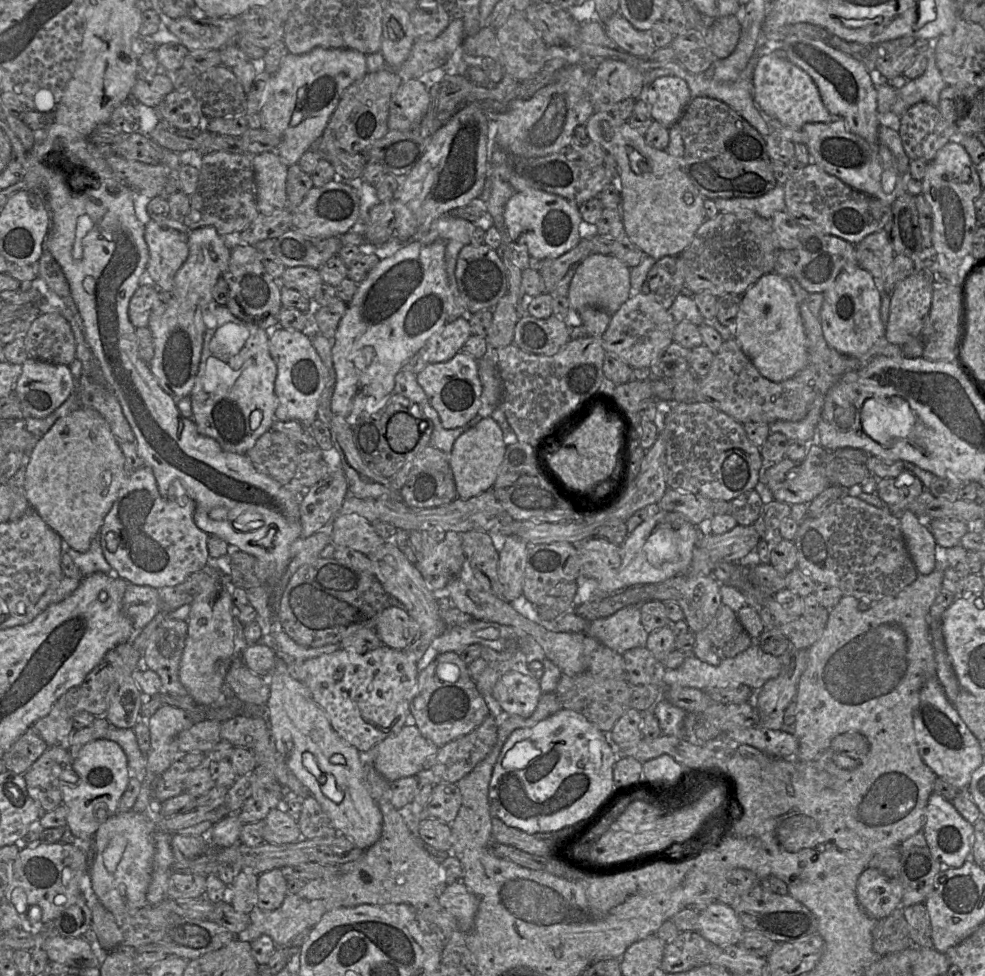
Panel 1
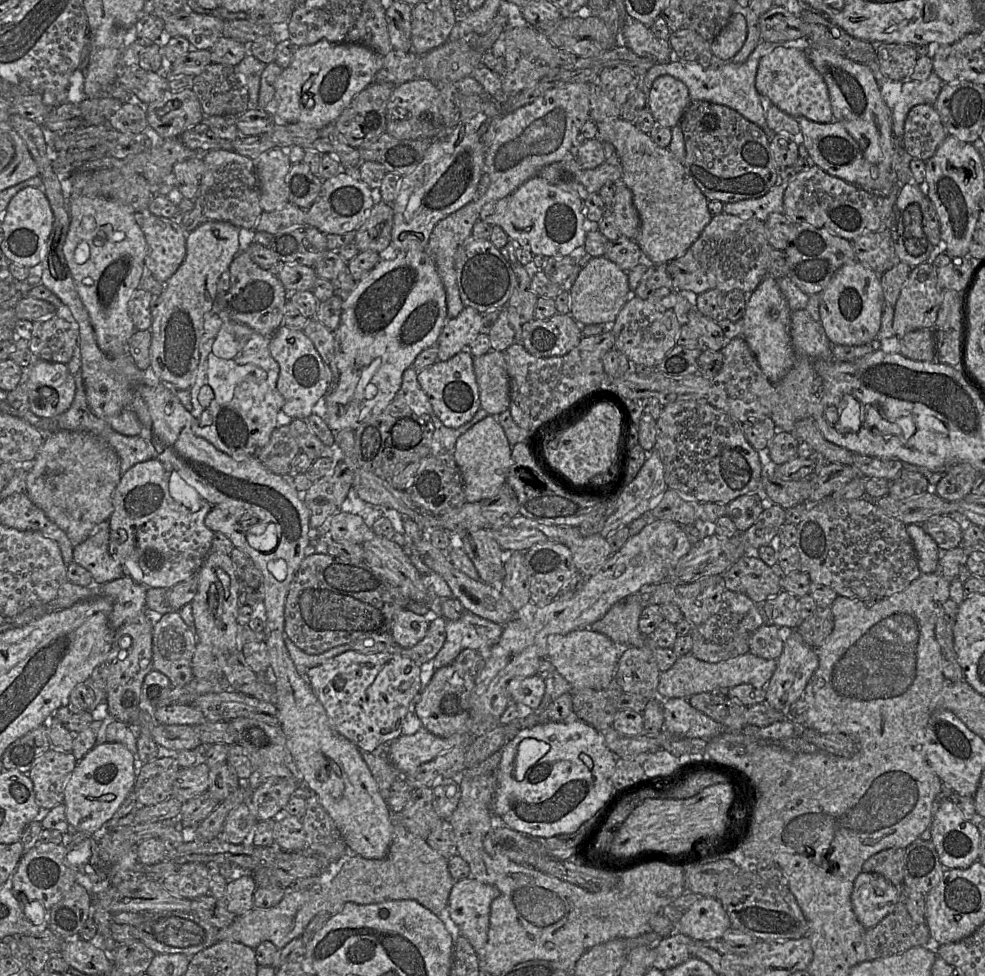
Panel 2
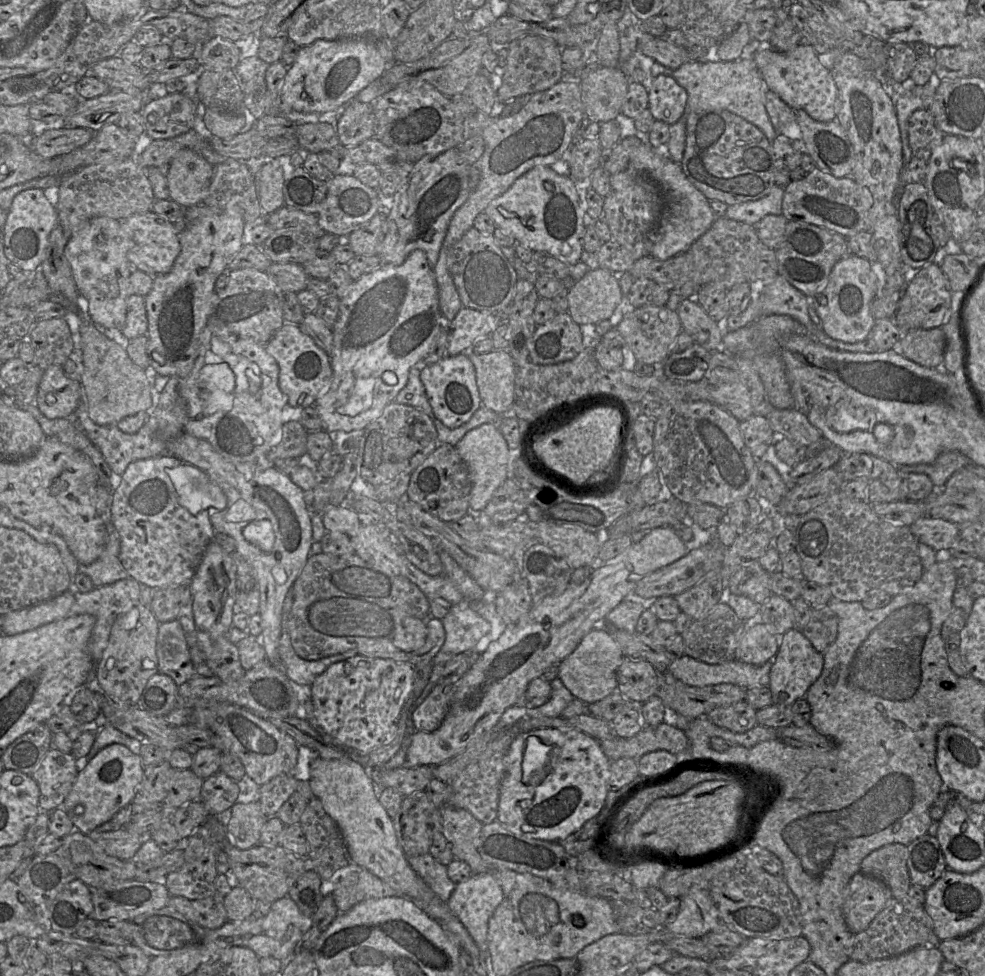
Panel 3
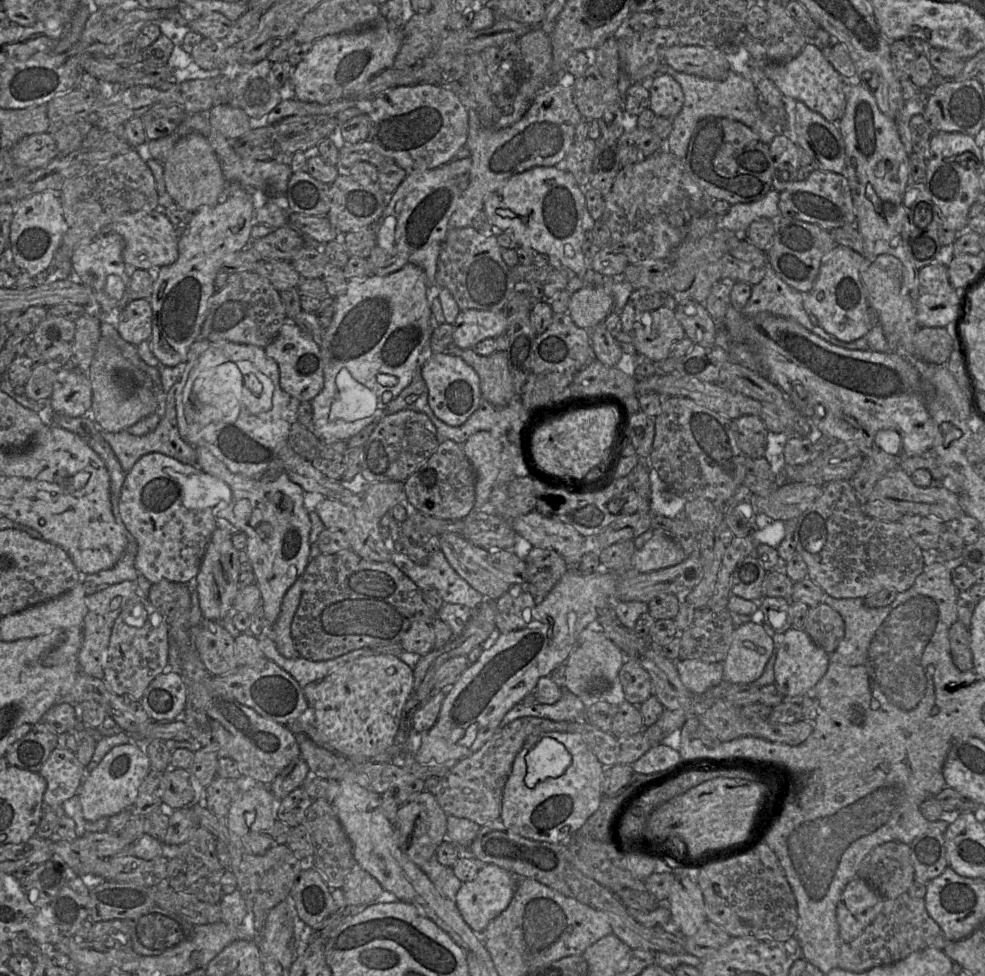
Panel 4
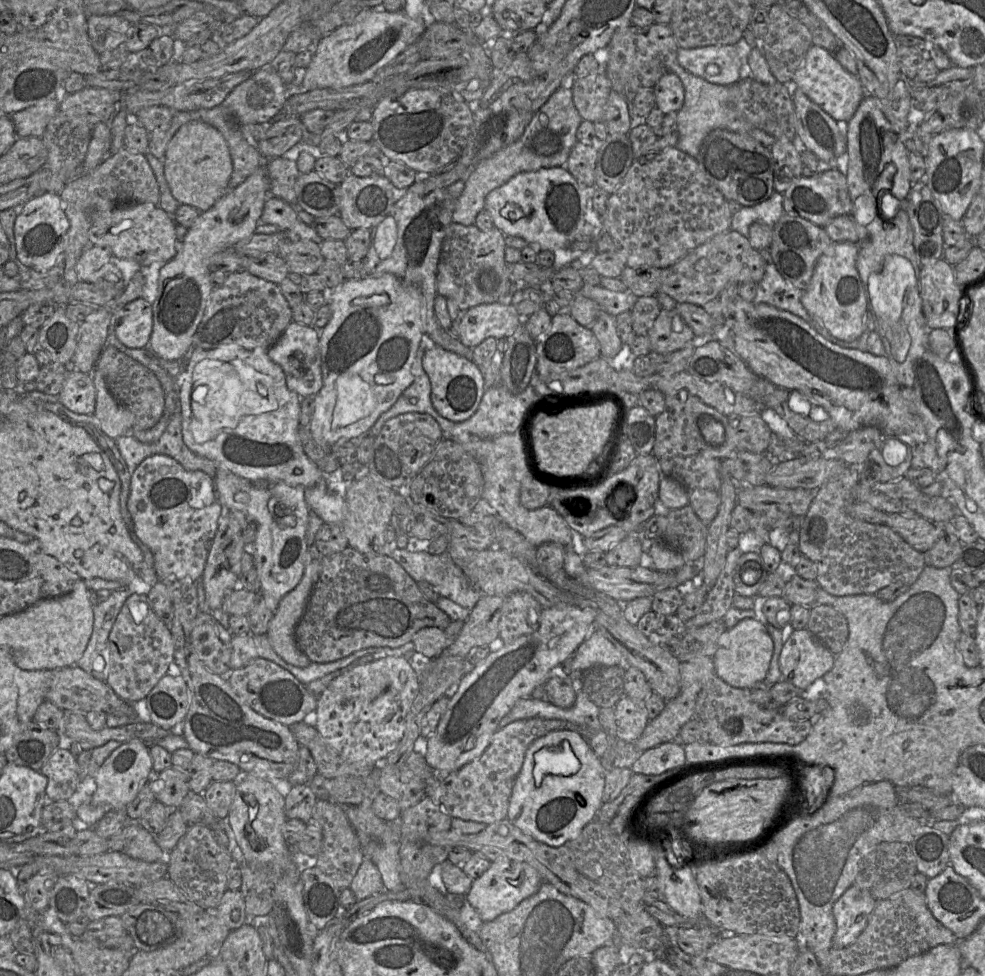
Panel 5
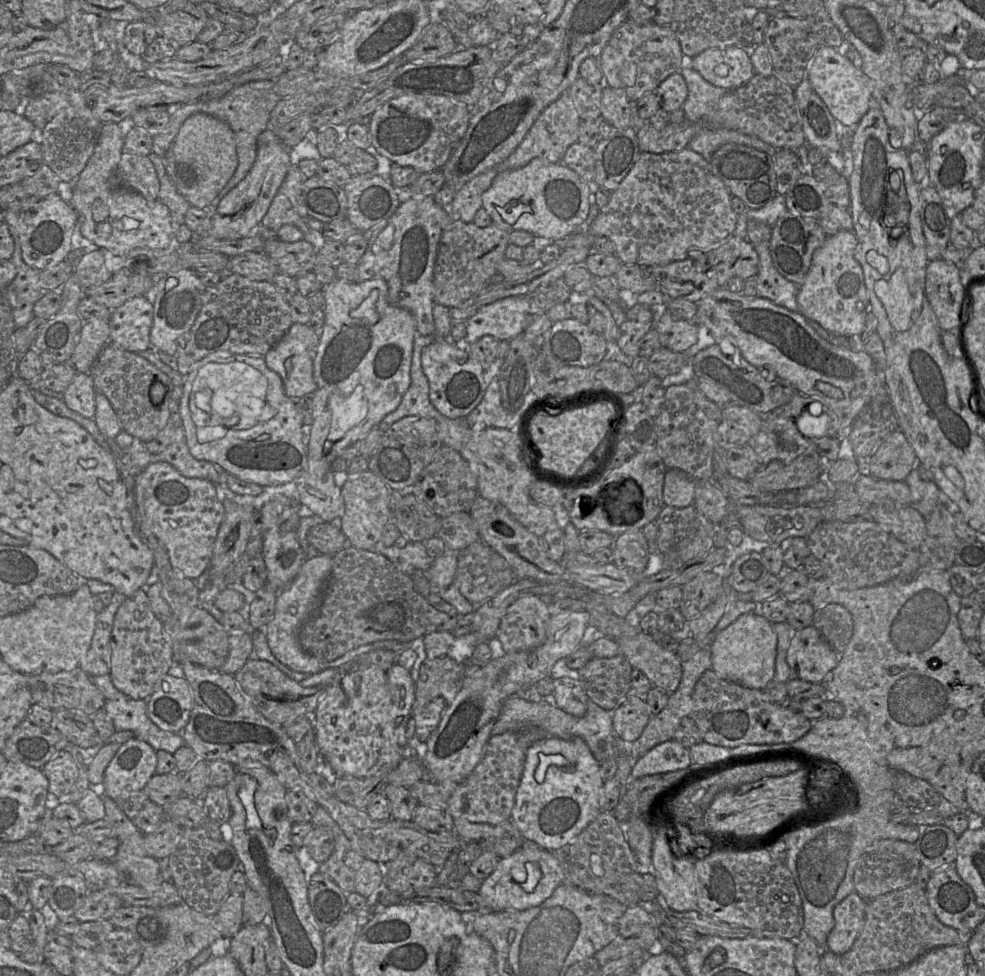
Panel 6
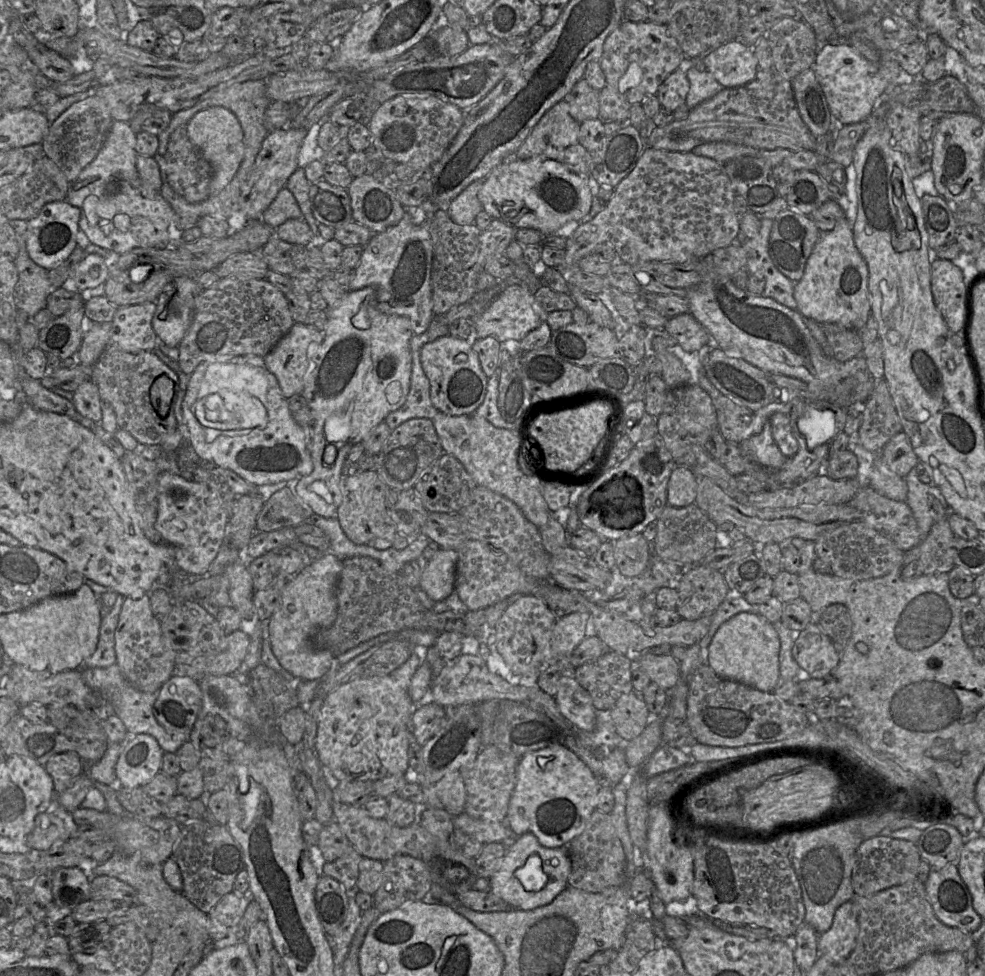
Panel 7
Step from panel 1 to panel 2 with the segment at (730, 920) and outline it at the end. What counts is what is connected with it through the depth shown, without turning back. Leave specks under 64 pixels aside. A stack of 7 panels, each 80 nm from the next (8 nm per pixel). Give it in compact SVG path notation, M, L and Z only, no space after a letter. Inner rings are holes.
M703 896L674 925L674 933L685 934L694 940L711 940L720 939L731 923L718 899Z

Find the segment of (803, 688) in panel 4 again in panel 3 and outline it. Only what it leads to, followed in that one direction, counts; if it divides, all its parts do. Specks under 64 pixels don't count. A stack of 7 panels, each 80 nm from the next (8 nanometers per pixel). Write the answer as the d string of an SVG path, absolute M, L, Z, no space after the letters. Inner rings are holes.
M793 628L787 631L776 655L776 661L770 673L768 685L773 704L791 706L795 701L805 697L810 686L819 678L824 665L824 656L817 652L802 631Z

